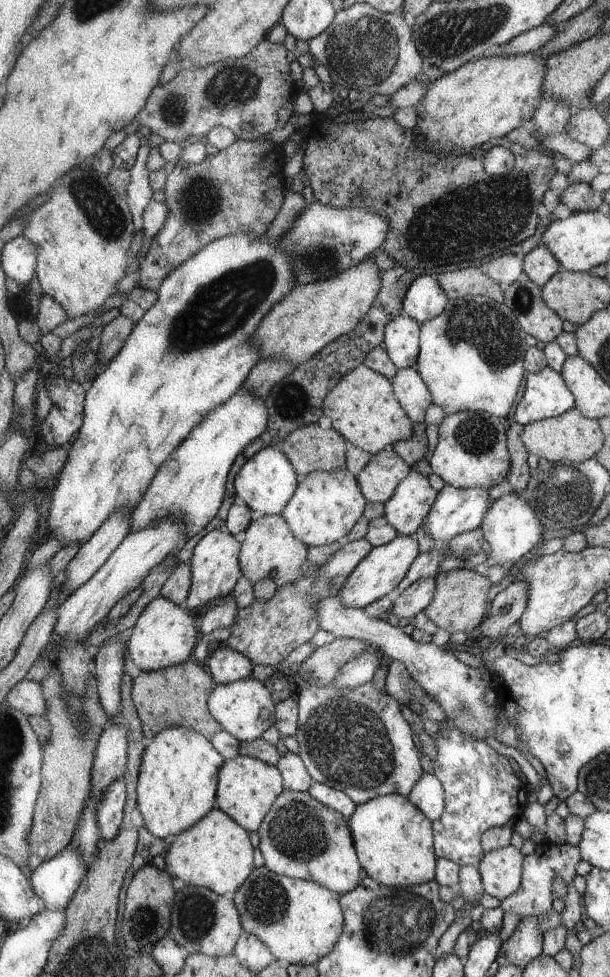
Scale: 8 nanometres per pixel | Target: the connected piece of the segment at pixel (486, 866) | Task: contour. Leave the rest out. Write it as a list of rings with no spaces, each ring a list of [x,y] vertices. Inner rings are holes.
[[[511,845],[487,852],[477,867],[484,893],[502,901],[519,891],[522,860],[524,856]]]

